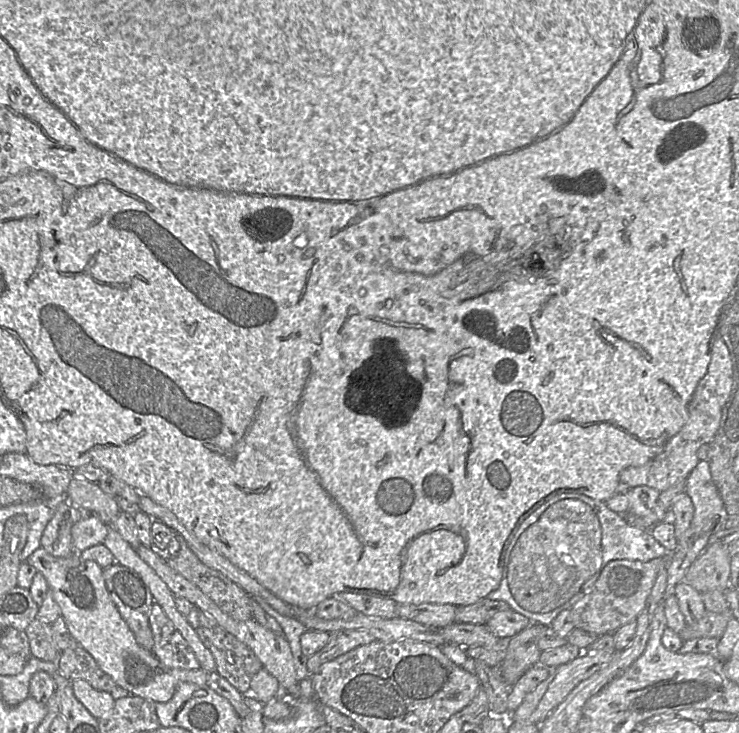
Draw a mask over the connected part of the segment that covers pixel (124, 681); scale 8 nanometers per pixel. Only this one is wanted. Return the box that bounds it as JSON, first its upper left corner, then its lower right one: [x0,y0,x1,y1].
[25,548,209,703]

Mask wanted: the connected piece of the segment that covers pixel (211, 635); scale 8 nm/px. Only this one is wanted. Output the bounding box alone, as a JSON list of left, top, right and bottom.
[196,626,263,693]

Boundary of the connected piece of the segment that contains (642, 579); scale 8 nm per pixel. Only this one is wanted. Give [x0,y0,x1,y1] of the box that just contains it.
[569,554,669,636]

